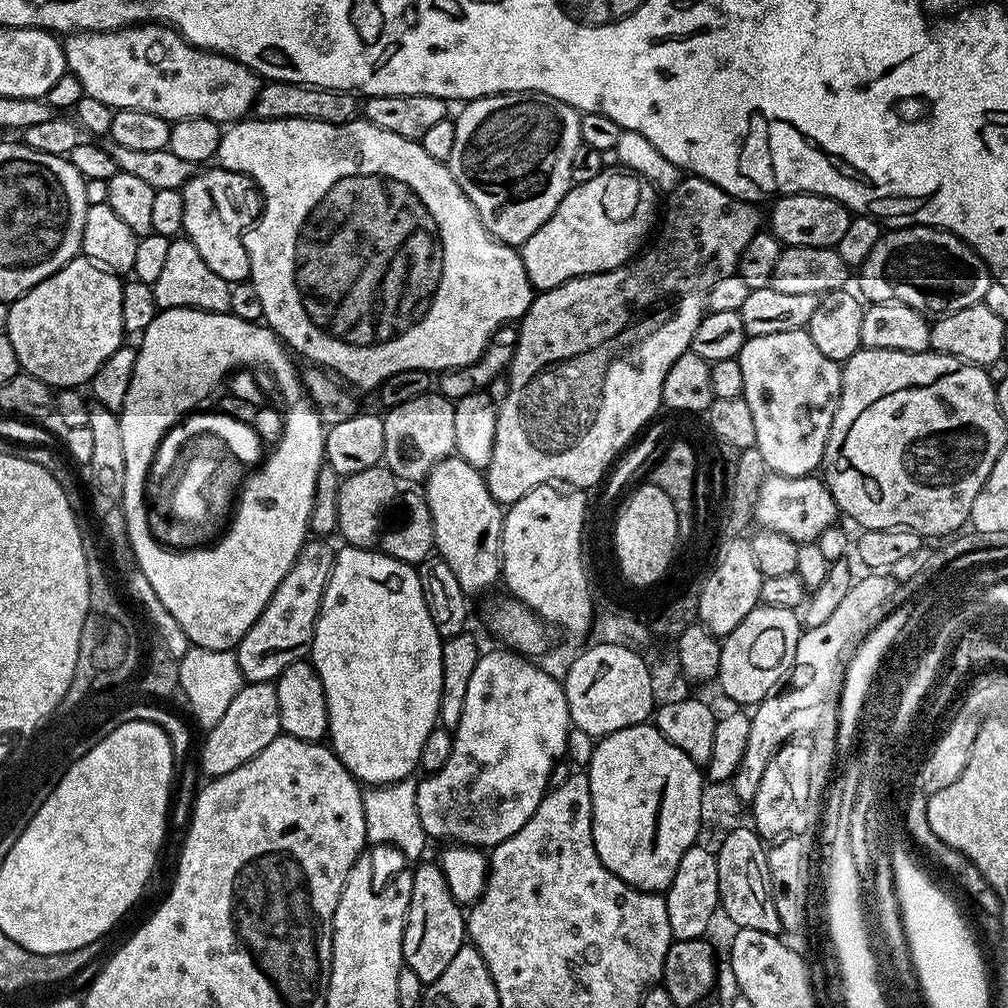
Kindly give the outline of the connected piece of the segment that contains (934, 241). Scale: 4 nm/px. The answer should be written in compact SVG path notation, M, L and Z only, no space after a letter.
M923 226L885 231L878 246L870 250L870 258L860 265L858 275L858 292L865 301L898 302L925 314L966 310L966 306L979 304L994 282L982 258L966 241L943 228Z

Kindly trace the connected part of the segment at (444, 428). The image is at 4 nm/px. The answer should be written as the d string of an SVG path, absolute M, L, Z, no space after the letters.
M425 394L400 405L389 407L383 413L386 446L383 463L395 474L397 481L428 479L430 470L438 462L456 451L454 442L455 403L439 394Z

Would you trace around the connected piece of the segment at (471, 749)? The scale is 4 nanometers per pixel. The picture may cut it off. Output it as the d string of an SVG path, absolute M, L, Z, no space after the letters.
M512 650L500 651L504 652L485 651L481 655L478 666L474 666L474 674L470 678L470 686L466 689L466 706L462 706L462 722L458 722L458 726L454 729L452 737L454 750L450 750L450 759L446 761L446 766L442 766L440 772L425 775L423 777L425 780L421 779L417 783L418 818L422 818L422 830L425 837L432 838L432 836L437 836L438 839L444 840L443 842L466 844L470 848L481 850L491 850L496 845L506 842L506 838L518 834L518 830L522 830L522 826L526 826L530 814L534 814L534 810L538 810L545 792L548 791L553 783L552 771L555 770L556 763L560 759L562 761L565 759L568 751L568 730L572 727L572 719L570 718L570 710L566 702L563 683L557 677L555 680L550 673L543 672L536 665L539 663L533 662L531 659L525 658Z

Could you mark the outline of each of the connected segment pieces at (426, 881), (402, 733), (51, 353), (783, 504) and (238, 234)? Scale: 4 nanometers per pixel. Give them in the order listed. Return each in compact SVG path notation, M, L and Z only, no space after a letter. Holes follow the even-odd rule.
M417 863L412 872L408 919L404 921L402 934L402 954L404 967L414 970L414 974L418 974L418 978L427 986L446 971L454 954L458 954L458 950L465 944L466 912L454 894L450 894L450 886L446 886L446 878L439 863L424 863Z
M344 546L341 549L336 552L336 561L332 564L332 573L328 579L320 613L316 619L310 653L310 662L315 666L316 673L320 675L328 703L327 739L330 741L330 747L336 757L344 763L346 770L350 770L350 774L356 777L361 785L393 784L399 780L409 779L413 775L412 771L420 768L422 746L426 746L426 738L430 738L430 734L438 726L440 695L442 694L442 637L438 634L438 630L430 618L430 610L426 610L426 598L422 594L420 573L413 565L398 562L387 556L386 553L371 548Z
M81 254L75 256L62 270L50 278L38 282L26 294L8 304L6 334L14 342L14 354L18 354L21 369L27 375L38 378L56 390L84 386L93 374L125 343L126 333L122 326L122 290L124 284L115 272L100 267L95 260Z
M773 472L758 490L752 518L761 529L786 534L786 538L801 545L819 541L823 532L837 523L836 516L838 509L834 498L819 475L783 476Z
M208 166L197 171L184 185L183 235L202 254L206 266L218 278L235 282L252 275L244 234L256 223L262 211L260 189L242 172L231 172L219 166ZM213 167L213 168L212 168ZM205 171L205 172L204 172Z

